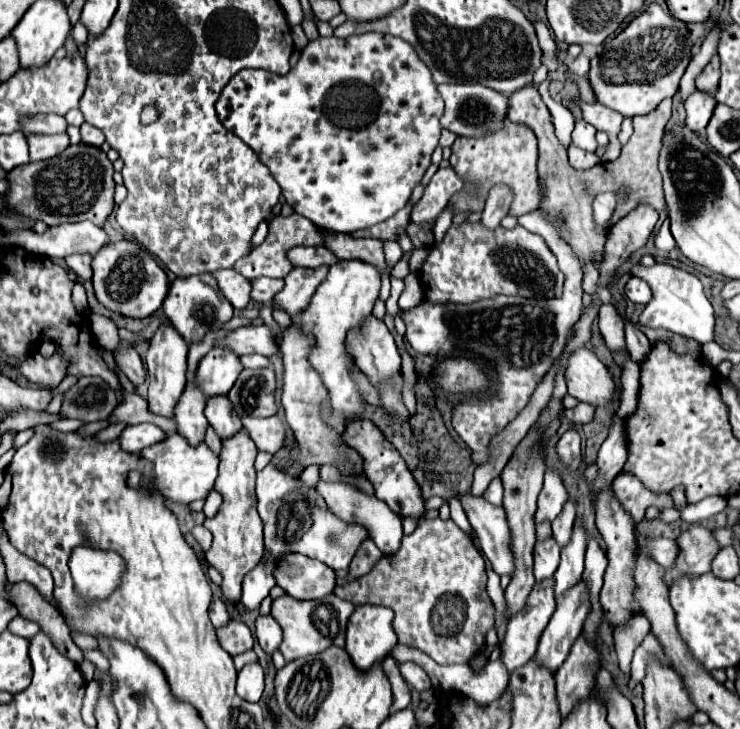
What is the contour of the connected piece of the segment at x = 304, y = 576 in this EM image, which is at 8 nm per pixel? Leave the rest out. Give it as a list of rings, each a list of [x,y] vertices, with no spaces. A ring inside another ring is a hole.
[[[285,553],[275,565],[277,585],[295,599],[321,599],[335,589],[335,573],[325,563],[305,555]]]

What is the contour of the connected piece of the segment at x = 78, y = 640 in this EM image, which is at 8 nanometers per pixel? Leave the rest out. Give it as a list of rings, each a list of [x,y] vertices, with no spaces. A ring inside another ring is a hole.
[[[71,631],[71,637],[73,637],[73,643],[81,649],[95,649],[95,641],[89,635],[79,633],[79,631]]]

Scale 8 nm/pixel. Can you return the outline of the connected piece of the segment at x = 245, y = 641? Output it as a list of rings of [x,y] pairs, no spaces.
[[[231,619],[227,625],[223,625],[223,627],[217,629],[217,639],[219,639],[219,645],[231,657],[241,655],[241,653],[253,649],[253,643],[255,643],[251,629],[245,623],[235,621],[235,619]]]

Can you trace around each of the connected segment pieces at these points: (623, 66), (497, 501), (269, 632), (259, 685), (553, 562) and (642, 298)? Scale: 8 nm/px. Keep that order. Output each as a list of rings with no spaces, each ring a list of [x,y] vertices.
[[[651,3],[625,31],[605,43],[603,53],[591,60],[588,76],[599,103],[619,111],[623,117],[635,117],[653,111],[663,99],[677,93],[689,61],[691,41],[687,23]]]
[[[495,477],[489,487],[487,487],[487,493],[483,495],[491,505],[501,505],[501,499],[503,499],[503,485],[501,485],[501,479]]]
[[[267,615],[267,617],[257,617],[257,629],[255,629],[255,635],[257,635],[257,641],[261,645],[261,649],[271,655],[273,651],[279,649],[281,641],[283,641],[283,631],[279,627],[279,623]]]
[[[259,663],[245,665],[237,675],[237,695],[245,701],[257,703],[263,695],[263,669]]]
[[[553,539],[537,543],[533,555],[535,555],[535,567],[533,567],[535,583],[551,579],[553,573],[557,571],[557,567],[559,567],[559,547],[557,547],[557,543]]]
[[[631,277],[629,281],[627,281],[627,285],[625,285],[625,295],[627,295],[627,299],[629,301],[633,301],[633,303],[649,303],[649,299],[651,299],[651,289],[649,289],[649,285],[645,283],[645,281],[641,281],[641,279],[637,279],[637,277]]]

